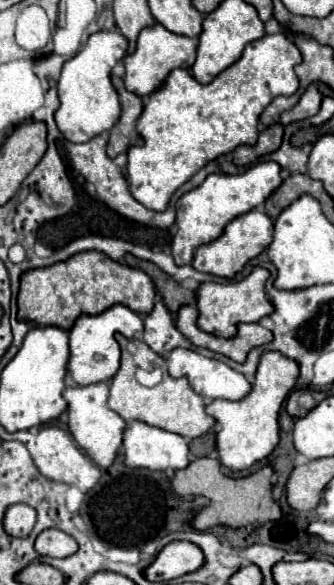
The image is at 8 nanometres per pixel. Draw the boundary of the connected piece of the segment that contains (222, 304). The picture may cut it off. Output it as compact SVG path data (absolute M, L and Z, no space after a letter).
M254 267L248 277L234 283L200 283L196 291L198 299L198 327L206 333L214 333L220 337L234 337L238 323L256 323L262 317L274 311L272 303L266 299L264 283L268 279L268 271L264 267Z

